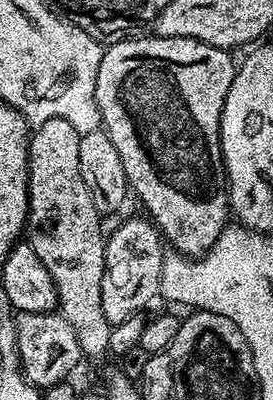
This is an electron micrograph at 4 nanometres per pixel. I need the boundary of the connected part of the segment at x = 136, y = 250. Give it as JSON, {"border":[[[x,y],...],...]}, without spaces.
{"border":[[[128,219],[113,235],[107,236],[104,245],[104,272],[102,273],[102,313],[106,313],[106,321],[118,324],[126,321],[126,317],[141,314],[144,306],[160,295],[162,281],[162,265],[166,254],[166,245],[155,223],[144,219]]]}

